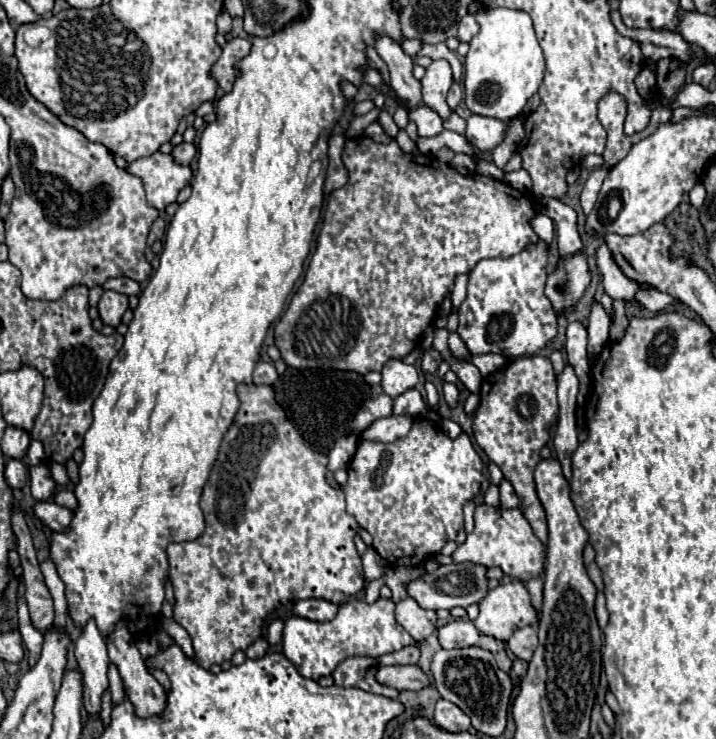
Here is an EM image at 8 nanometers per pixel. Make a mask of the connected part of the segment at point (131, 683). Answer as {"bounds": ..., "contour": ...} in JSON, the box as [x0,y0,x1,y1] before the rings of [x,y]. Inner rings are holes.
{"bounds":[107,624,167,718],"contour":[[[119,624],[119,628],[115,628],[115,632],[111,634],[111,640],[107,640],[107,648],[109,648],[109,658],[111,662],[117,666],[121,678],[123,678],[123,684],[125,684],[125,692],[127,692],[127,698],[129,702],[133,704],[135,708],[135,716],[139,718],[149,718],[149,716],[161,716],[167,708],[167,694],[163,690],[163,686],[151,676],[151,672],[147,670],[139,650],[135,648],[133,644],[133,638],[131,634],[127,632],[125,624]]]}

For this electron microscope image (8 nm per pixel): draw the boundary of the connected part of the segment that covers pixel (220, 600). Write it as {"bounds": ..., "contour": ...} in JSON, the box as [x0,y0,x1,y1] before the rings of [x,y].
{"bounds":[167,384,365,670],"contour":[[[239,384],[237,396],[241,400],[239,412],[237,412],[235,422],[231,424],[229,432],[225,434],[225,438],[221,442],[219,458],[217,458],[217,462],[215,462],[215,466],[211,470],[209,482],[205,484],[203,496],[201,496],[201,508],[203,508],[203,514],[205,514],[205,520],[207,520],[207,528],[205,528],[203,536],[199,536],[195,542],[169,544],[169,548],[167,548],[169,566],[171,566],[169,568],[169,578],[171,578],[171,584],[173,584],[173,590],[175,590],[175,600],[177,600],[175,602],[175,622],[181,624],[187,630],[187,634],[191,636],[193,650],[195,650],[195,662],[205,670],[211,664],[223,664],[225,660],[231,660],[231,656],[237,650],[245,650],[251,642],[261,638],[263,622],[277,606],[287,604],[289,600],[299,600],[299,598],[323,598],[323,600],[329,600],[333,604],[343,604],[351,596],[355,596],[359,590],[363,590],[363,586],[365,586],[361,558],[359,558],[359,554],[355,550],[355,534],[359,532],[359,524],[345,510],[343,490],[329,486],[327,480],[325,480],[327,456],[319,454],[319,452],[313,452],[309,446],[305,446],[299,432],[287,420],[287,416],[283,416],[283,410],[275,402],[271,386]]]}

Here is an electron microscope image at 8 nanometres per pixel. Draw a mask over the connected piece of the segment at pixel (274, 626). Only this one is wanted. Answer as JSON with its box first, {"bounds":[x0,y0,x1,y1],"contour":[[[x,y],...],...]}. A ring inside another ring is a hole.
{"bounds":[267,620,283,646],"contour":[[[273,620],[273,622],[269,624],[269,628],[267,628],[267,642],[269,642],[271,646],[279,644],[279,642],[281,642],[281,632],[283,632],[283,622],[281,622],[281,620]]]}

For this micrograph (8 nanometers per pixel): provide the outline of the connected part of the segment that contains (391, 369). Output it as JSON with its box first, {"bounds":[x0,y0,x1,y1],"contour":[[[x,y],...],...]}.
{"bounds":[381,360,419,398],"contour":[[[389,360],[383,370],[381,370],[381,386],[383,392],[389,394],[391,398],[403,394],[405,390],[413,388],[419,380],[417,370],[411,364],[405,364],[401,360]]]}

